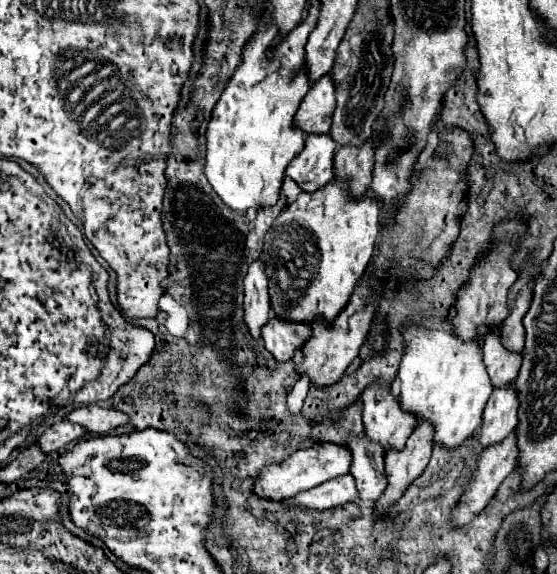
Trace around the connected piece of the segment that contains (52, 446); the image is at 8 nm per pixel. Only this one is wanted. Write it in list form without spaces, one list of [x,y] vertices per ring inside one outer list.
[[[56,422],[54,426],[50,426],[40,438],[36,438],[36,444],[42,452],[52,454],[62,450],[64,446],[68,446],[70,442],[80,440],[86,434],[86,430],[78,424],[70,424],[70,422]]]

